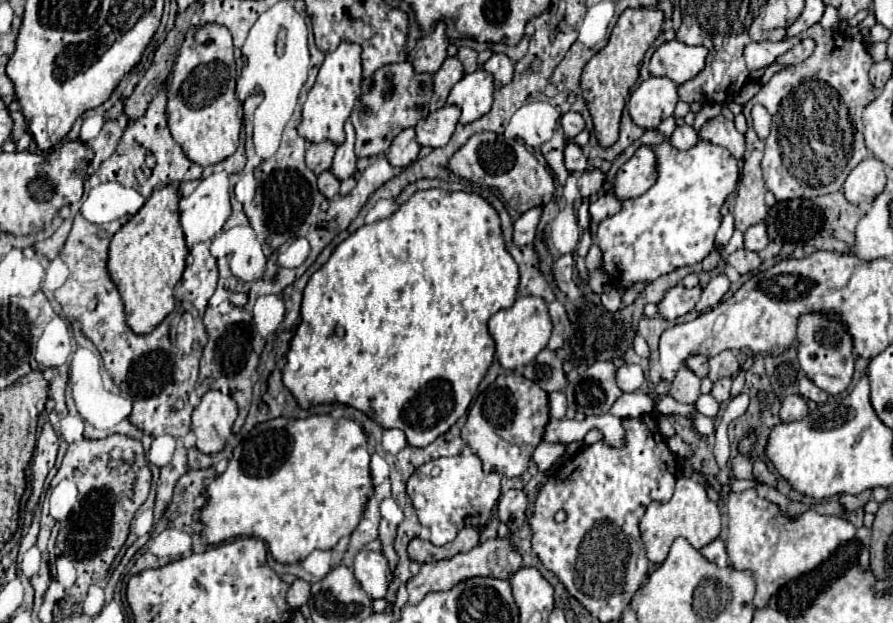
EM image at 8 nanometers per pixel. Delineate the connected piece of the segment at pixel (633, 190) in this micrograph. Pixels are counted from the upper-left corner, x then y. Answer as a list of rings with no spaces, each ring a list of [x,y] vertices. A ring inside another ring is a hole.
[[[640,145],[636,153],[620,167],[616,175],[616,183],[610,189],[620,199],[632,199],[646,193],[658,179],[658,159],[654,147]],[[654,165],[654,169],[652,169]]]

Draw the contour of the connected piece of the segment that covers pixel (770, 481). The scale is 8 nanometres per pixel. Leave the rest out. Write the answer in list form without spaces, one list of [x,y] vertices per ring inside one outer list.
[[[754,459],[754,477],[756,477],[758,481],[766,483],[766,485],[772,485],[772,487],[776,485],[776,477],[768,471],[766,463],[760,461],[760,459]]]

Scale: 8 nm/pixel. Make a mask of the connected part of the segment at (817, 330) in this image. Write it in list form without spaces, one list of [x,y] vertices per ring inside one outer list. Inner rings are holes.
[[[804,315],[798,323],[798,359],[804,373],[812,379],[816,387],[828,395],[840,395],[852,381],[854,357],[852,339],[840,323],[834,323],[822,315]]]

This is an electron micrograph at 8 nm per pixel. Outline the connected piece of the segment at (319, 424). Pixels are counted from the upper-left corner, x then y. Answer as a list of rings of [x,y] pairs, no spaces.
[[[310,415],[306,419],[288,419],[288,417],[278,417],[278,419],[270,419],[264,423],[258,423],[244,439],[242,443],[234,449],[234,457],[230,459],[224,475],[218,475],[210,485],[208,485],[208,507],[202,509],[202,525],[206,529],[206,541],[210,545],[216,545],[220,541],[232,539],[232,537],[240,537],[240,535],[248,535],[248,537],[260,537],[262,541],[268,543],[268,549],[272,553],[272,557],[278,563],[296,563],[296,561],[304,561],[312,551],[322,549],[322,551],[330,551],[336,547],[336,543],[340,541],[340,537],[350,535],[366,509],[368,497],[372,493],[372,477],[370,477],[370,453],[368,453],[368,441],[366,441],[366,433],[364,429],[352,421],[352,419],[338,419],[334,421],[330,415]]]

